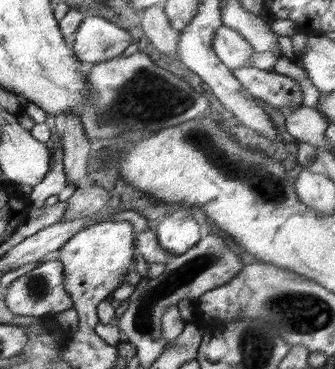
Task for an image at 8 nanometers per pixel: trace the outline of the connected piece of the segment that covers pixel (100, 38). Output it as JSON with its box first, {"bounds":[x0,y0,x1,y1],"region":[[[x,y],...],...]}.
{"bounds":[74,16,131,65],"region":[[[90,16],[75,32],[74,52],[83,63],[94,65],[121,57],[131,43],[129,32],[119,28],[114,20]]]}

